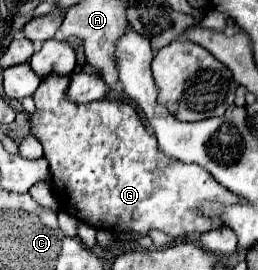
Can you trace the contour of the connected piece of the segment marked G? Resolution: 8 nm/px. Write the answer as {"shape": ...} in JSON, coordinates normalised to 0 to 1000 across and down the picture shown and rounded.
{"shape":[[[202,274],[171,289],[124,356],[140,378],[140,422],[116,430],[132,452],[124,496],[171,541],[171,585],[194,607],[209,726],[248,785],[271,785],[279,800],[326,815],[333,830],[380,852],[419,852],[442,867],[465,859],[566,867],[574,852],[605,844],[659,874],[690,874],[791,852],[806,859],[853,837],[845,815],[783,807],[775,793],[760,793],[760,763],[783,741],[829,741],[860,756],[930,748],[915,719],[891,719],[876,696],[860,696],[783,615],[705,607],[690,593],[636,578],[605,533],[597,496],[574,496],[558,481],[543,437],[527,430],[504,385],[450,370],[388,370],[341,385],[271,378],[256,370],[264,304],[271,281]]]}

